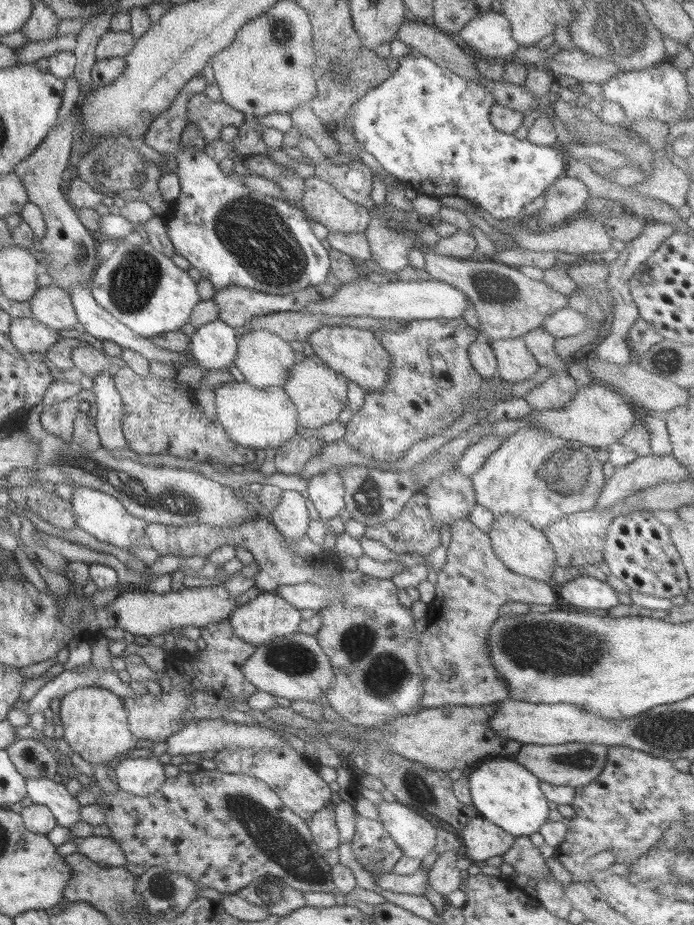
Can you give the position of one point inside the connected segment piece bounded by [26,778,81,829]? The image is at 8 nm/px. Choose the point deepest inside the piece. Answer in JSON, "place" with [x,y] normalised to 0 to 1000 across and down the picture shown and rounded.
{"place":[92,871]}

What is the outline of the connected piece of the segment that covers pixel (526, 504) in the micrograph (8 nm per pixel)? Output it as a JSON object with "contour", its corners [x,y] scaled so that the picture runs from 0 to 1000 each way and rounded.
{"contour":[[[754,461],[707,491],[679,517],[686,532],[686,544],[709,554],[713,561],[728,557],[748,559],[775,573],[784,573],[814,557],[854,551],[872,523],[869,502],[862,497],[862,484],[790,470],[771,461]]]}

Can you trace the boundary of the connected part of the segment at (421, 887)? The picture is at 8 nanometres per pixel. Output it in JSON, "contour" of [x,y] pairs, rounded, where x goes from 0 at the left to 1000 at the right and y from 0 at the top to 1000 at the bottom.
{"contour":[[[605,936],[605,938],[592,946],[576,946],[562,942],[561,944],[553,943],[548,946],[539,946],[539,949],[540,955],[553,960],[553,962],[605,969],[612,968],[614,956],[618,954],[617,944],[617,939]]]}

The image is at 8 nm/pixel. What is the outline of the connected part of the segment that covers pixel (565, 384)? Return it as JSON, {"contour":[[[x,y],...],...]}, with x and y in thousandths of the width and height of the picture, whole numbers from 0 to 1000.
{"contour":[[[807,403],[787,410],[755,428],[768,443],[782,444],[814,440],[833,424],[833,417],[820,403]]]}

